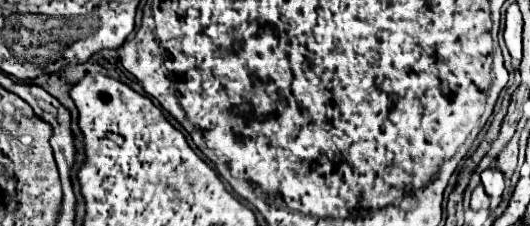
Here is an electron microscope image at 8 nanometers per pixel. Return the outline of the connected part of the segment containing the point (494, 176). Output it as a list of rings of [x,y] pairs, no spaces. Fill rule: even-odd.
[[[486,169],[482,173],[482,185],[484,185],[486,195],[490,199],[494,199],[494,201],[502,199],[502,193],[504,193],[506,185],[504,185],[504,177],[502,177],[502,173],[498,169]]]

